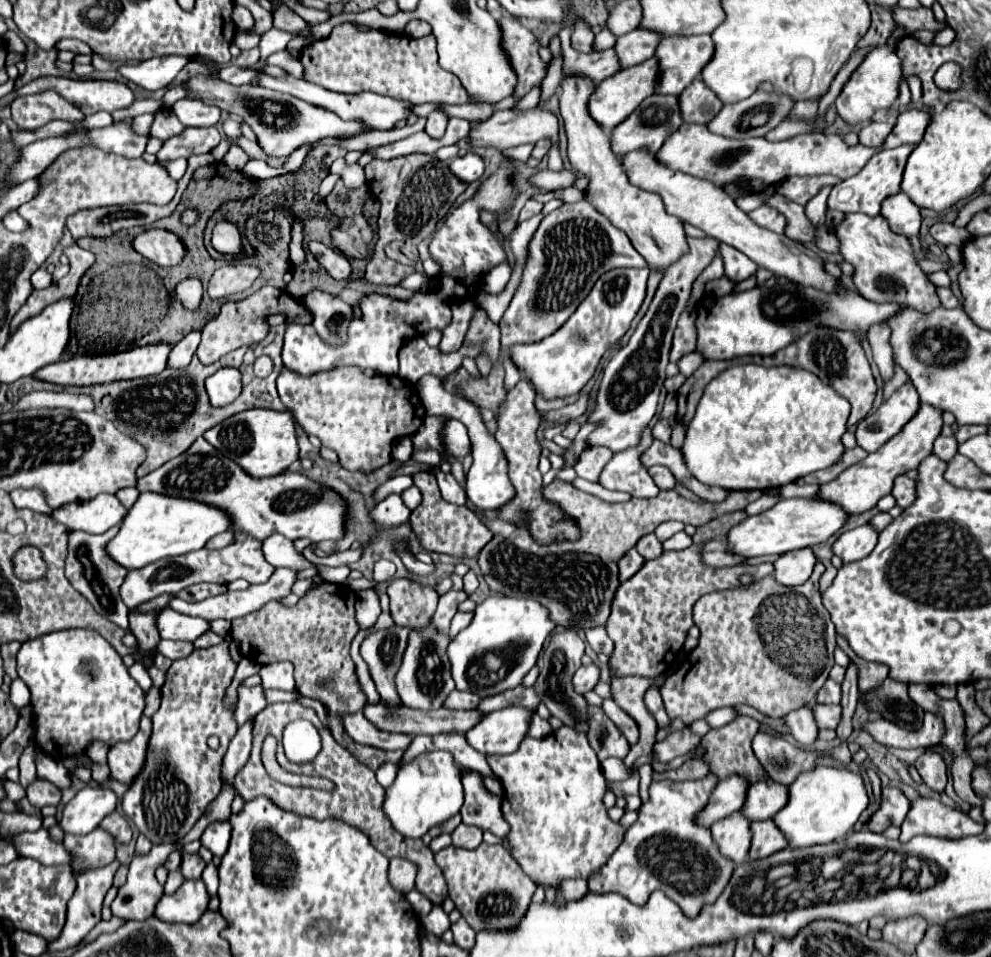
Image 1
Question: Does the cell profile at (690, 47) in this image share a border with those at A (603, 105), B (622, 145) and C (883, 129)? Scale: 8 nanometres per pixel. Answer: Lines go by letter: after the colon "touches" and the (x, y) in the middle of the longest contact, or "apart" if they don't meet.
A: touches (658, 73)
B: touches (666, 95)
C: apart

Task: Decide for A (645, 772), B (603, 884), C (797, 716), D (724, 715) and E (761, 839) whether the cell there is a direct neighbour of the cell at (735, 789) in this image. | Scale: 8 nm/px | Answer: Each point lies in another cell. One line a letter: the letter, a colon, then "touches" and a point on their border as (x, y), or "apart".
A: apart
B: touches (702, 808)
C: apart
D: apart
E: apart

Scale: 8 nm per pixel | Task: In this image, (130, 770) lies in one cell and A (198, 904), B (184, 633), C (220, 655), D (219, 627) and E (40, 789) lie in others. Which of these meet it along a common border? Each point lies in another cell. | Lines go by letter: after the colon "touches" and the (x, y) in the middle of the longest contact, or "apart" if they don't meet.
A: apart
B: apart
C: touches (146, 752)
D: apart
E: apart

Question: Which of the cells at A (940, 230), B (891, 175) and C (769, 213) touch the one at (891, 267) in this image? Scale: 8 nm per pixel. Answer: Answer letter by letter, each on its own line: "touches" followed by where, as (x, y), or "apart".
A: apart
B: touches (864, 213)
C: apart

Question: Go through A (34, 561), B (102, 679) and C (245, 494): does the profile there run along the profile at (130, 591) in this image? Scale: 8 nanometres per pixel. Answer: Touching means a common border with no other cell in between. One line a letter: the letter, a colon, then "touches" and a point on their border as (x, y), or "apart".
A: apart
B: apart
C: touches (249, 535)

